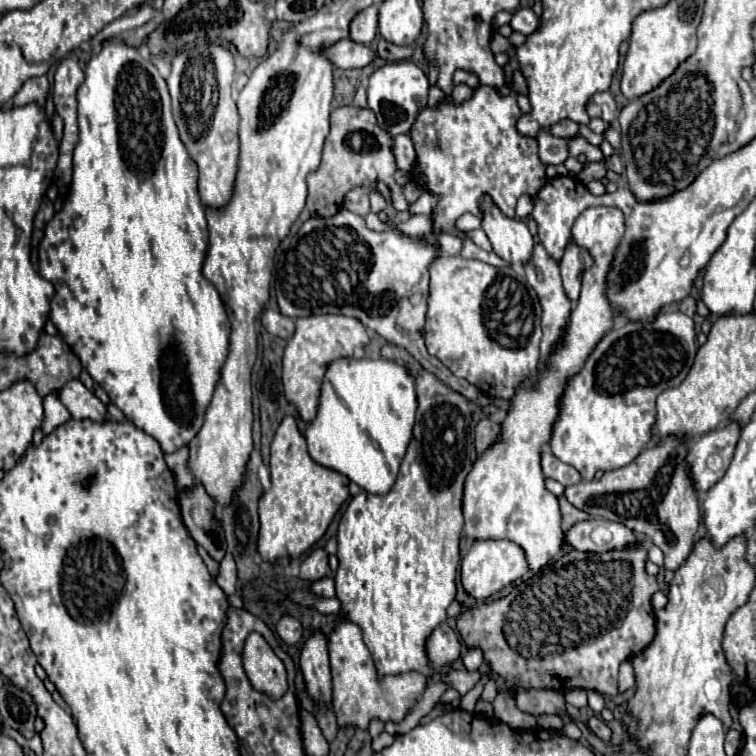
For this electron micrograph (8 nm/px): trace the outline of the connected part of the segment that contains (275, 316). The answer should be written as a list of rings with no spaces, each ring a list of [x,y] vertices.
[[[266,309],[262,313],[262,325],[270,335],[278,335],[282,339],[290,339],[294,333],[294,319],[282,315],[276,309]]]

